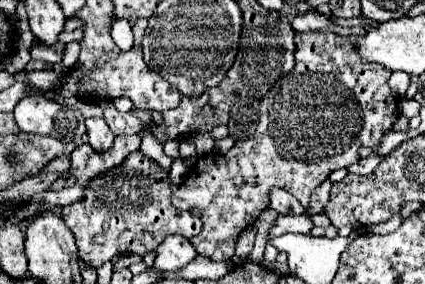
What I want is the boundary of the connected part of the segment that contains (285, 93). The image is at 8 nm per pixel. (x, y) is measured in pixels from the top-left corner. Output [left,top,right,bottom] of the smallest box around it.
[172,30,398,262]

